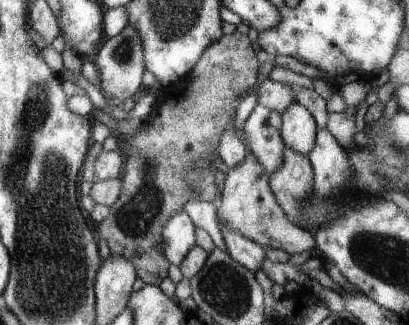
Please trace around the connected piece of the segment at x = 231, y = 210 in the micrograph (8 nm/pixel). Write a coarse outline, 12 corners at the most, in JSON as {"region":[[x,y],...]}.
{"region":[[255,154],[225,174],[216,214],[261,247],[316,252]]}

